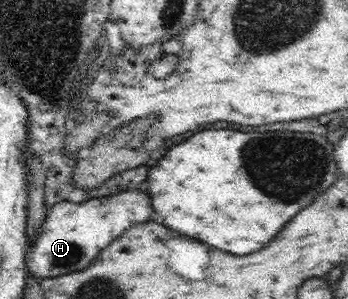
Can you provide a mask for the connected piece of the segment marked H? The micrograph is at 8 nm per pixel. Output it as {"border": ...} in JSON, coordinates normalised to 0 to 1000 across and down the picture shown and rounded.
{"border":[[[382,632],[313,649],[293,662],[259,662],[233,679],[187,669],[147,692],[109,789],[86,813],[72,873],[80,913],[106,936],[170,926],[187,913],[233,906],[302,833],[325,799],[353,786],[376,753],[428,739],[440,712],[434,666],[422,645]]]}

